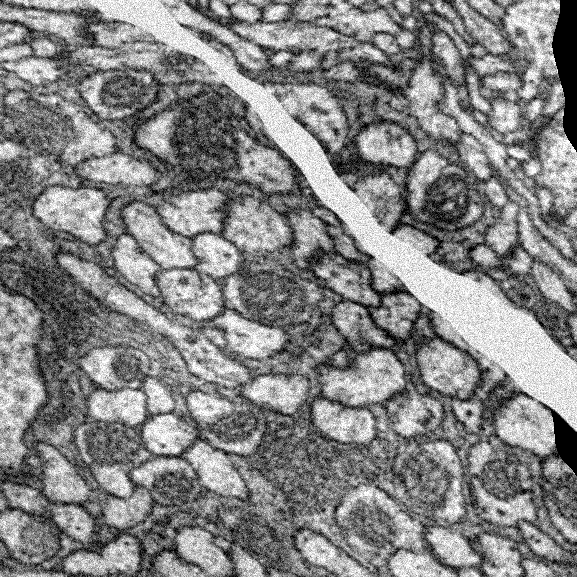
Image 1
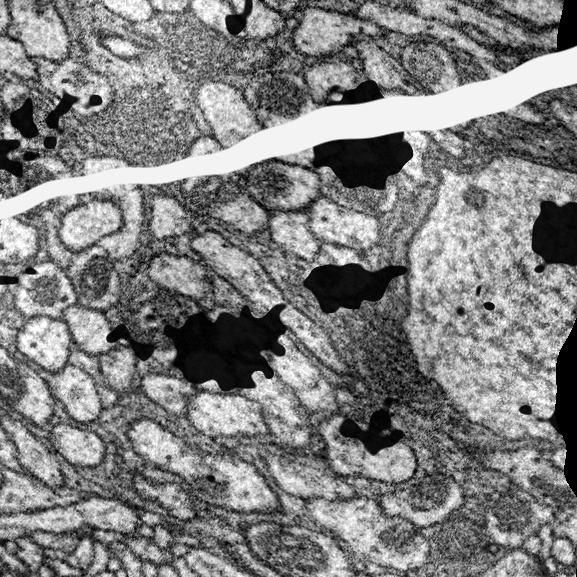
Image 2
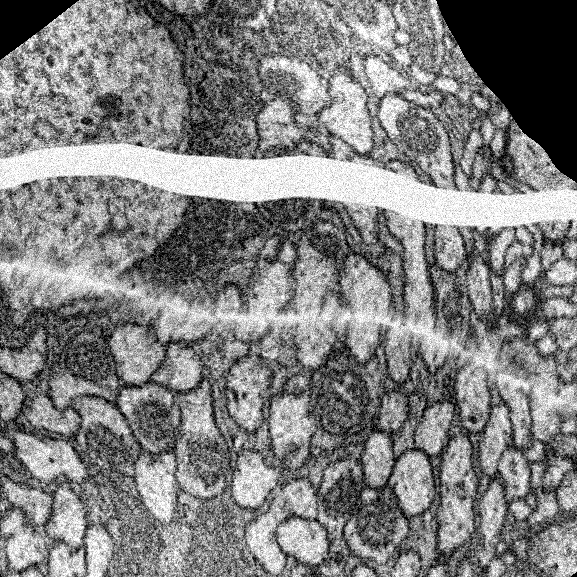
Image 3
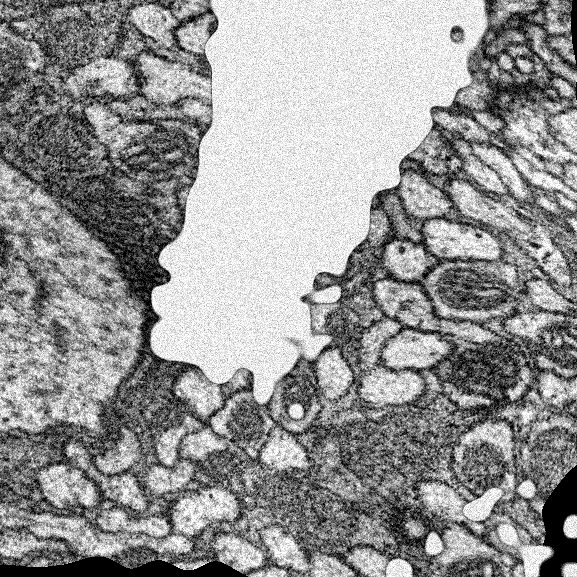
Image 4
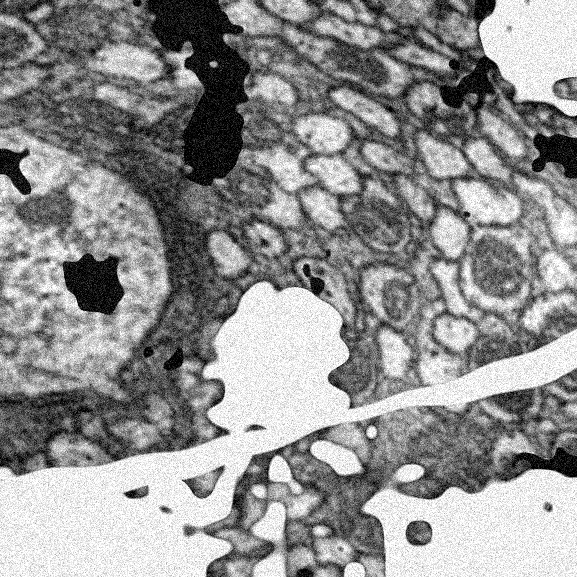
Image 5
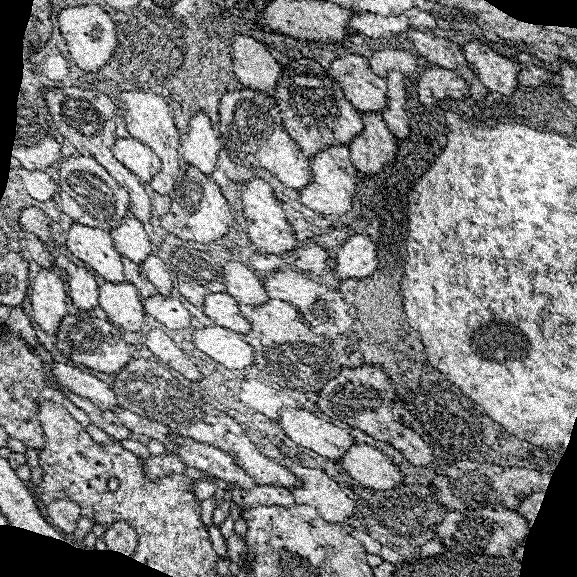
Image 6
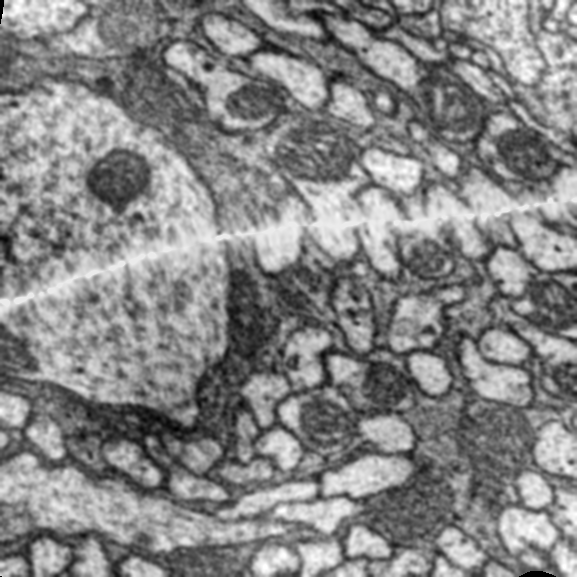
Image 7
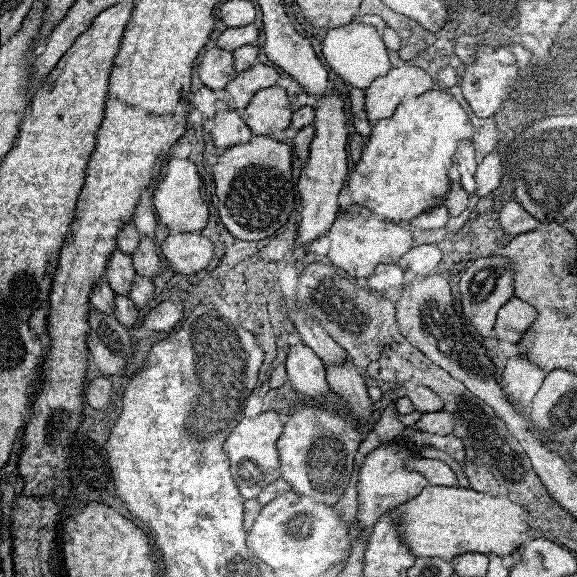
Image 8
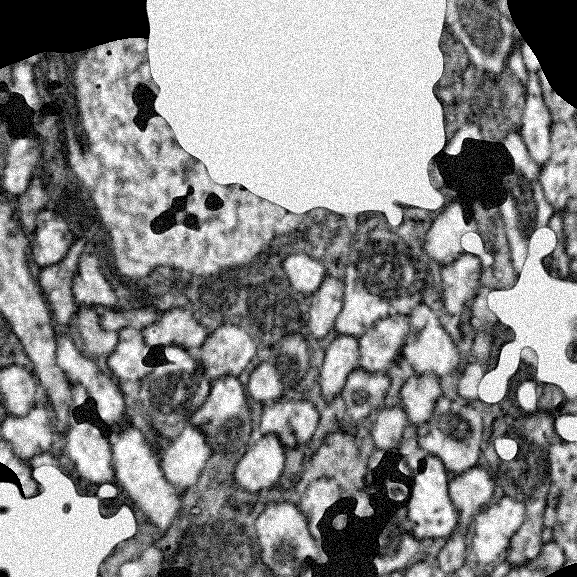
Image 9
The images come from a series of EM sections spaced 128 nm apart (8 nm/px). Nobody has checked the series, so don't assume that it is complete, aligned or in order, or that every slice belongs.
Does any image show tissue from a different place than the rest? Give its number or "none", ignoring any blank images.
8

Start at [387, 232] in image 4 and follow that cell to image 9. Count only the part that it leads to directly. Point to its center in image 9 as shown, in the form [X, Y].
[386, 434]

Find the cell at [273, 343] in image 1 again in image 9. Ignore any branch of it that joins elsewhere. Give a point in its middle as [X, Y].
[293, 424]

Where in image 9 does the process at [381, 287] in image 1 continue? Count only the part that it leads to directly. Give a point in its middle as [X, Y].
[431, 511]

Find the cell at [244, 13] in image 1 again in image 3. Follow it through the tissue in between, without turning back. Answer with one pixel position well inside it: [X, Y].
[499, 245]

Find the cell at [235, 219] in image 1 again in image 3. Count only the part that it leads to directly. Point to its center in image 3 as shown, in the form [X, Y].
[397, 351]

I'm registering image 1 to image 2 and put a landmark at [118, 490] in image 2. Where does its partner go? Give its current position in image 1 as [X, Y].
[353, 96]

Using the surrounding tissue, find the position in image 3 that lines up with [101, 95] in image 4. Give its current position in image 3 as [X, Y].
[295, 97]

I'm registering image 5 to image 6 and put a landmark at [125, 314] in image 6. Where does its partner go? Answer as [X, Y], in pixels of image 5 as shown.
[436, 149]

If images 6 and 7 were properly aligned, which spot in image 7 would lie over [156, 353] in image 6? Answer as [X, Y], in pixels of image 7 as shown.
[441, 148]

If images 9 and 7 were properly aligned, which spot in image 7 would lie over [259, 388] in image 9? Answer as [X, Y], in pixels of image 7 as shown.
[366, 350]

